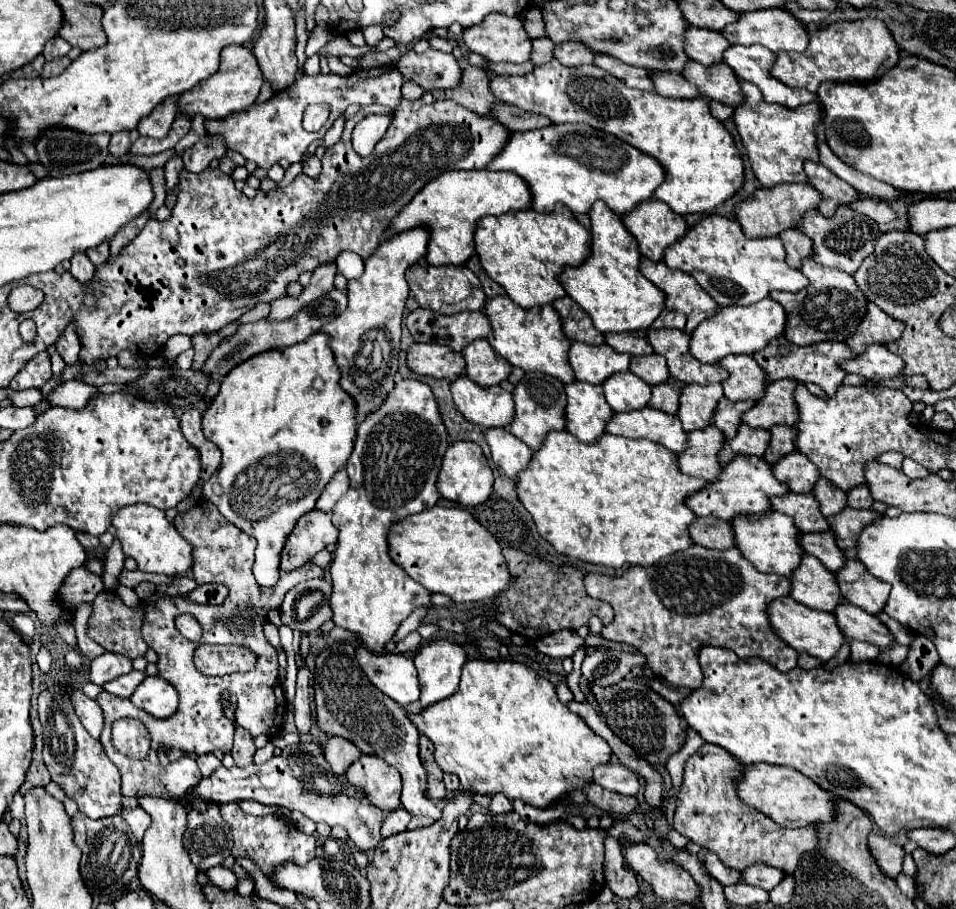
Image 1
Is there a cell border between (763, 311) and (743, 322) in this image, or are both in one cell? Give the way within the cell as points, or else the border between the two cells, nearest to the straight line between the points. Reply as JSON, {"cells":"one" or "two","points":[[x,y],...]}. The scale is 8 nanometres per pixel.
{"cells":"one","points":[[754,321]]}

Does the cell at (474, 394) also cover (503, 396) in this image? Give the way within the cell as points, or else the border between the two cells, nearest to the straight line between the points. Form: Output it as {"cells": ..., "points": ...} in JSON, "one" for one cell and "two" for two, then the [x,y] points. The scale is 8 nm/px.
{"cells":"one","points":[[491,414]]}

